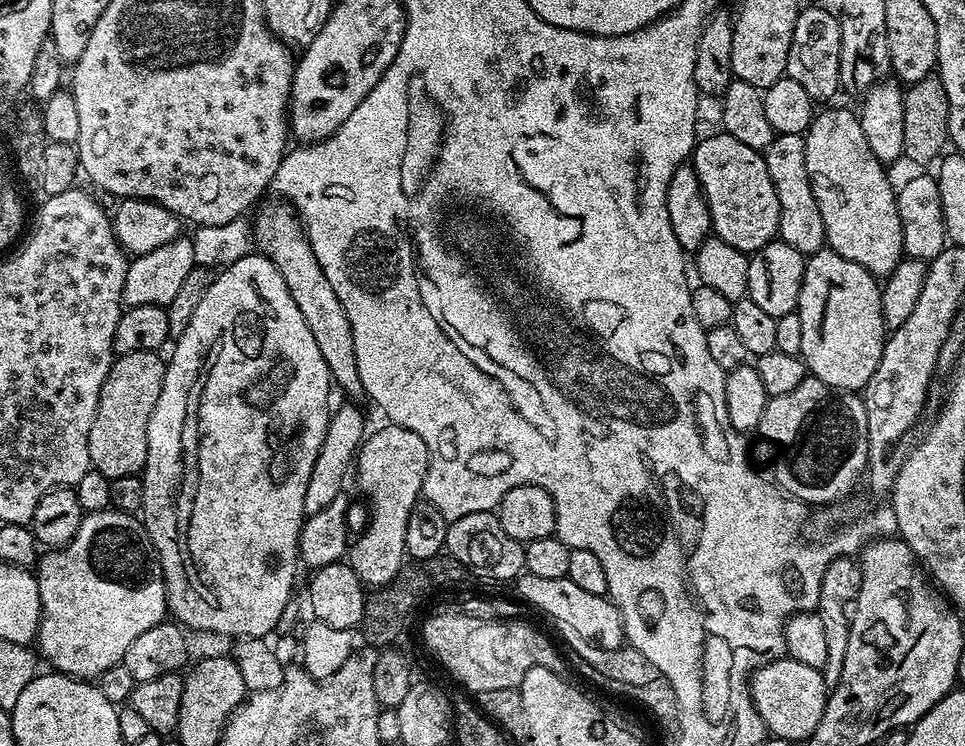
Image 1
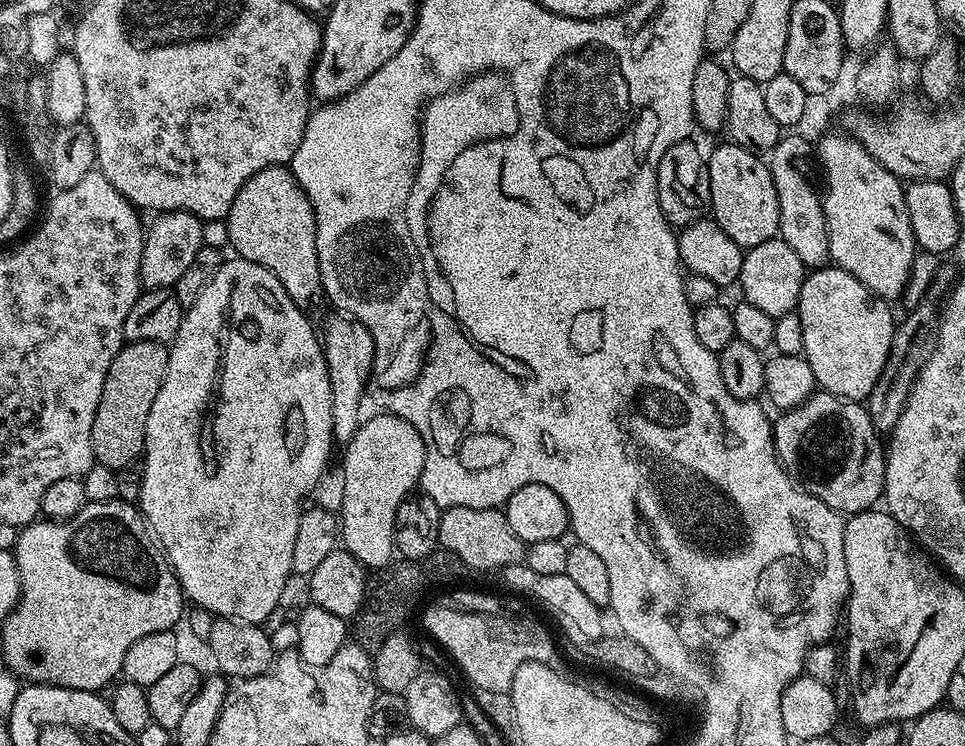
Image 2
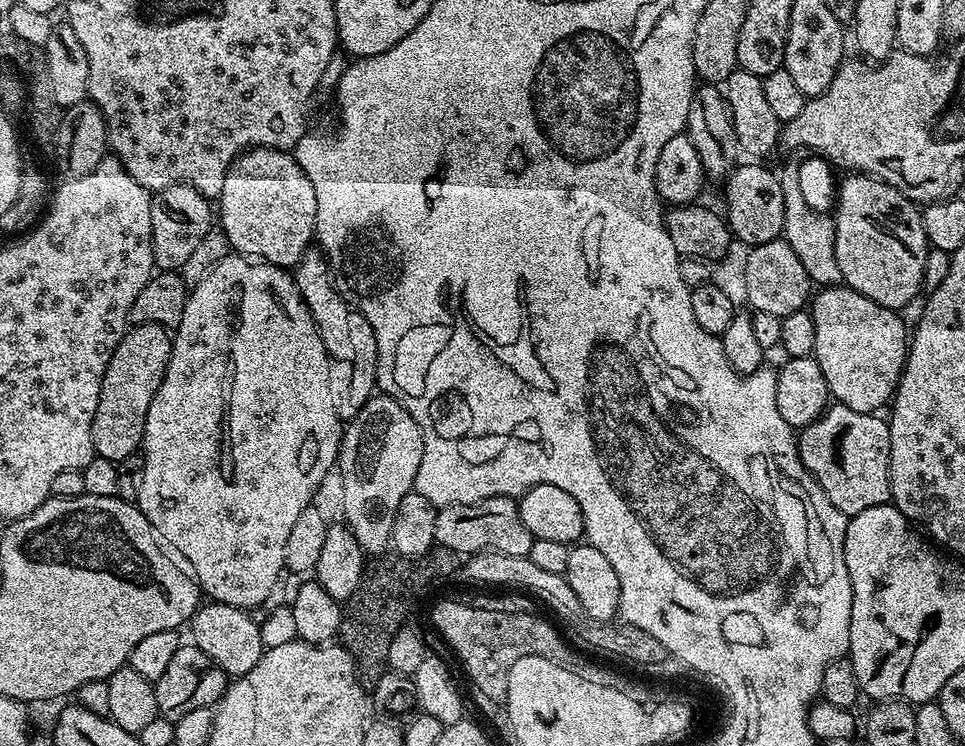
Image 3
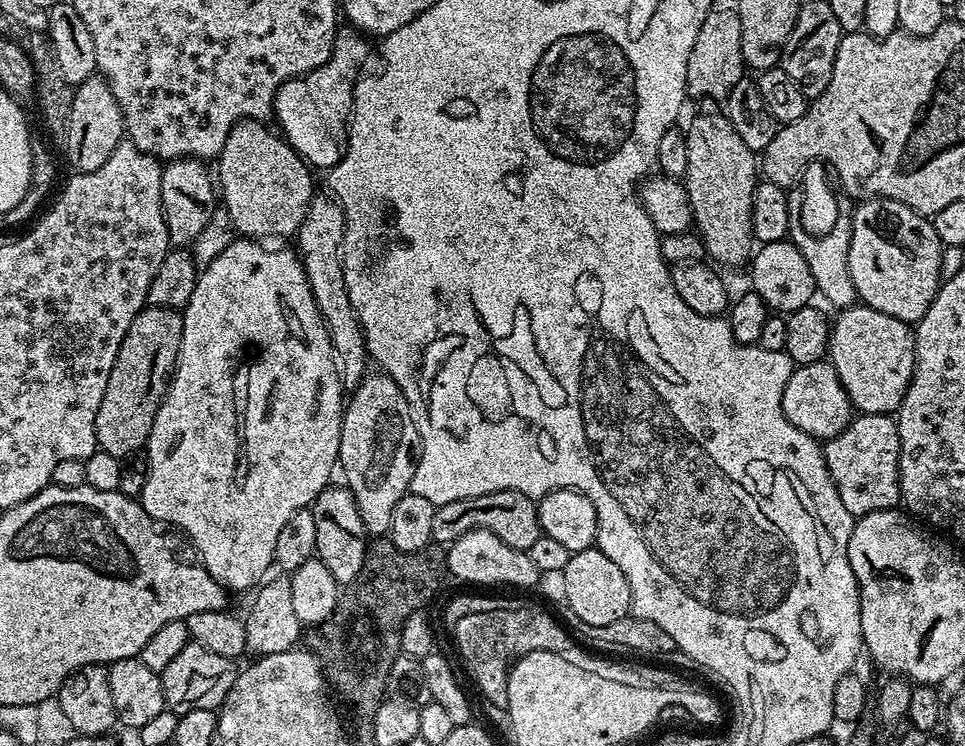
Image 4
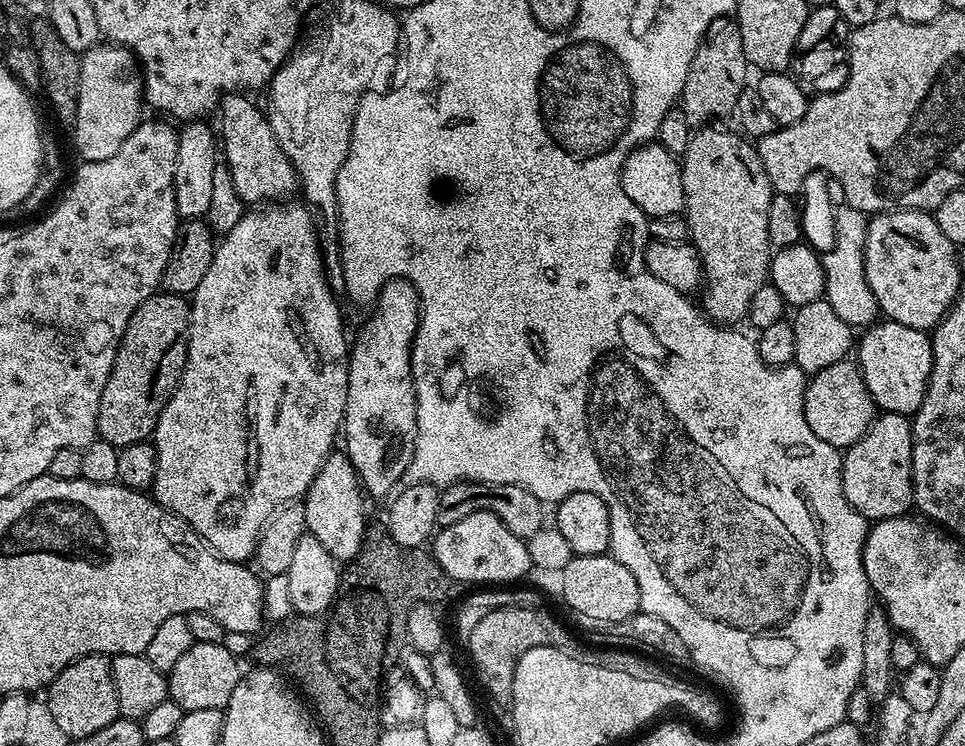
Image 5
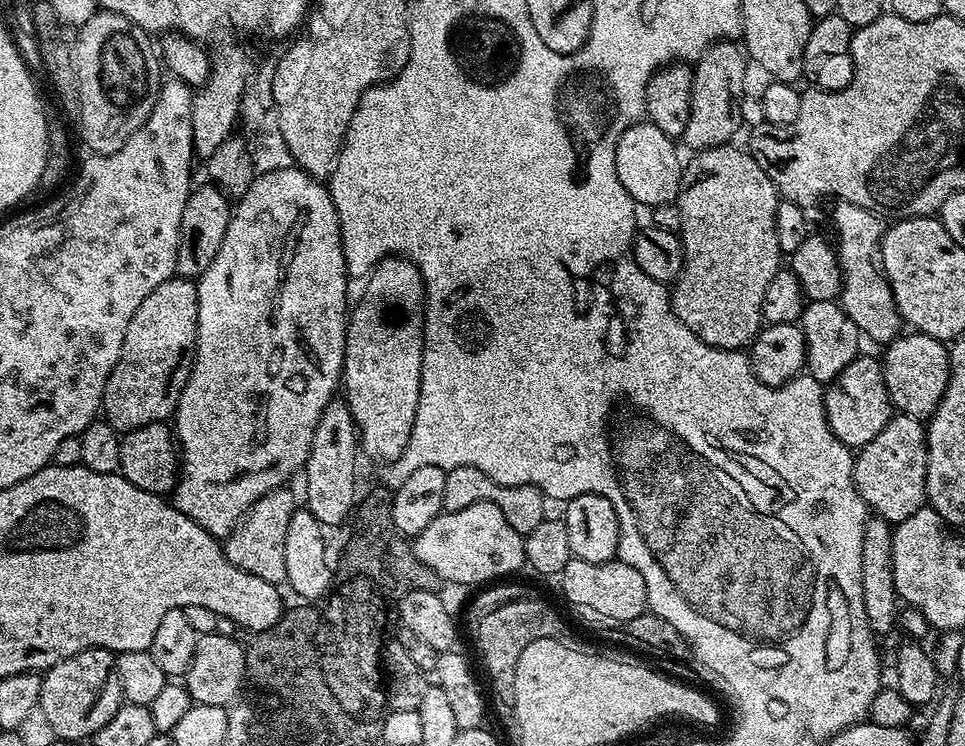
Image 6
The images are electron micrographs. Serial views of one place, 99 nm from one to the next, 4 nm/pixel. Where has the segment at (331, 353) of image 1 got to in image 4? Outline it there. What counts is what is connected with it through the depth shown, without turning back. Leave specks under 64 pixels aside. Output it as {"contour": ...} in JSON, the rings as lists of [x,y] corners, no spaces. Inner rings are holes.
{"contour":[[[240,120],[231,128],[226,144],[216,158],[216,180],[220,189],[222,206],[230,214],[233,229],[243,237],[256,240],[262,236],[293,237],[305,220],[306,210],[316,195],[313,171],[304,159],[288,144],[281,135],[266,128],[263,121]]]}

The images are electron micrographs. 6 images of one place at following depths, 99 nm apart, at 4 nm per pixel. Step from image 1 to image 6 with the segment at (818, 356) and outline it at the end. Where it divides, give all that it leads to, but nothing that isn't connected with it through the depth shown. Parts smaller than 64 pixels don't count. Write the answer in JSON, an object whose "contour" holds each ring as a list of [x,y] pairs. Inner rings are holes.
{"contour":[[[912,330],[901,334],[883,349],[884,381],[892,399],[892,407],[899,415],[913,416],[924,422],[942,402],[948,381],[948,348],[945,341],[935,340]]]}

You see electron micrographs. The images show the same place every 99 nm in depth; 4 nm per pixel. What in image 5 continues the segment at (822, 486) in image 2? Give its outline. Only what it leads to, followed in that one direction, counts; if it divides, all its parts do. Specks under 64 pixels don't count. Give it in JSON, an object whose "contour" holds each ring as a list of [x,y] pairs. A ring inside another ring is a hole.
{"contour":[[[880,412],[866,434],[843,453],[842,490],[850,506],[854,506],[854,510],[869,522],[903,516],[913,507],[912,442],[909,417]]]}

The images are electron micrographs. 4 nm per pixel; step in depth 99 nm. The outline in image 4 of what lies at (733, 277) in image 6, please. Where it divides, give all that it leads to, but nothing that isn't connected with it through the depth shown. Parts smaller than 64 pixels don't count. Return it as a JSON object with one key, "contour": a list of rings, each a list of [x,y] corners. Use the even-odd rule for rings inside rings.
{"contour":[[[719,111],[716,112],[694,117],[692,125],[686,128],[687,161],[686,174],[682,178],[682,183],[690,198],[694,228],[700,241],[704,243],[705,253],[709,257],[713,256],[711,259],[717,265],[740,264],[744,259],[744,263],[749,259],[754,248],[752,207],[758,183],[758,156],[748,149],[746,142],[742,142],[742,138],[738,138],[738,130],[730,126],[728,117]]]}

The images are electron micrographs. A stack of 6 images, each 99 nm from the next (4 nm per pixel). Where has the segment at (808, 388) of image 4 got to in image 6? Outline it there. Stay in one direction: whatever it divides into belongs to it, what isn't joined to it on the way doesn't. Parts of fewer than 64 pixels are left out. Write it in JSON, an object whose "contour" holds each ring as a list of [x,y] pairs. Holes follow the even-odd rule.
{"contour":[[[867,354],[856,357],[838,378],[827,385],[824,394],[824,409],[828,415],[828,425],[833,434],[850,449],[859,450],[866,446],[866,442],[874,442],[878,438],[882,426],[890,422],[894,415],[892,399],[886,390],[884,381],[884,365]]]}

